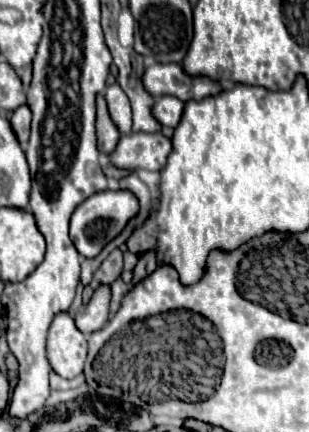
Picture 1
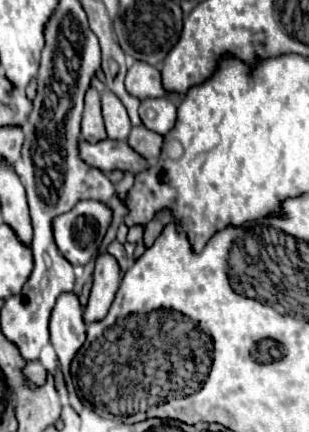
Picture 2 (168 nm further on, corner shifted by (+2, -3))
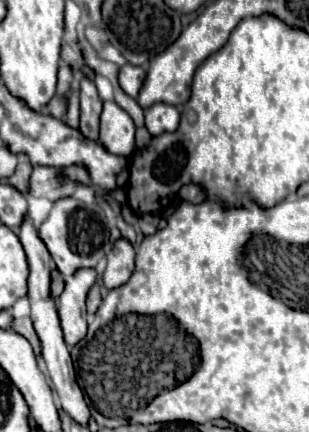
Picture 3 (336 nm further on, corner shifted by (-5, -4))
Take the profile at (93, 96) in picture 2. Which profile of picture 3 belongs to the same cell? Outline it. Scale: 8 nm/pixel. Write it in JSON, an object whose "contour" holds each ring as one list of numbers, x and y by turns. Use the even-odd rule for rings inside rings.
{"contour":[[80,80,80,132,84,138,98,138,98,122,102,114,102,100,96,92,96,86,88,80]]}

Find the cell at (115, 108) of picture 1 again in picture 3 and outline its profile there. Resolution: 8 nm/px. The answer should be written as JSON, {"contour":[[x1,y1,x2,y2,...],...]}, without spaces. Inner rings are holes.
{"contour":[[104,102,98,142,116,156,130,156,136,148,132,118,116,102]]}

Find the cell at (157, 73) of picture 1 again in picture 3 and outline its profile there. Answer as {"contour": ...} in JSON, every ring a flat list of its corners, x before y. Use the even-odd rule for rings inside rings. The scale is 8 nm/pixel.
{"contour":[[132,64,120,66,120,72,118,72,118,84,120,84,120,88,122,88,128,96,132,96,132,98,138,96,144,78,146,78,146,70,144,70,144,68,132,66]]}

